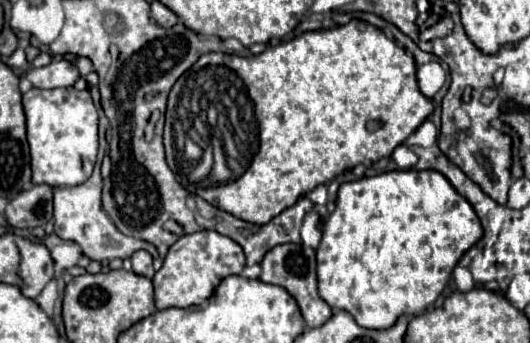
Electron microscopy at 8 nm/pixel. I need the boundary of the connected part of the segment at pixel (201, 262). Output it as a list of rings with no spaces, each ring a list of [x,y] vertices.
[[[203,230],[193,234],[183,234],[167,252],[161,270],[153,278],[155,286],[155,304],[159,310],[165,308],[189,308],[199,306],[211,298],[215,288],[227,276],[241,274],[245,266],[245,254],[237,242],[215,232]]]

